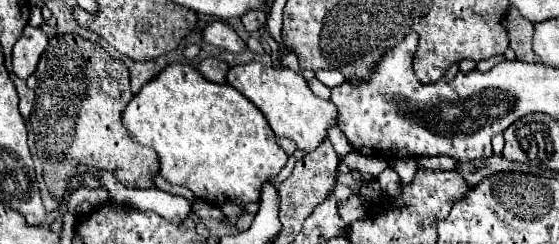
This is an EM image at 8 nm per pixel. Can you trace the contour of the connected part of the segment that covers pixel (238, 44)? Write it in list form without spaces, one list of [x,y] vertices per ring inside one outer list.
[[[210,21],[202,29],[202,41],[208,45],[214,45],[218,49],[230,51],[230,53],[240,53],[246,49],[246,43],[234,33],[234,29],[222,21]]]

